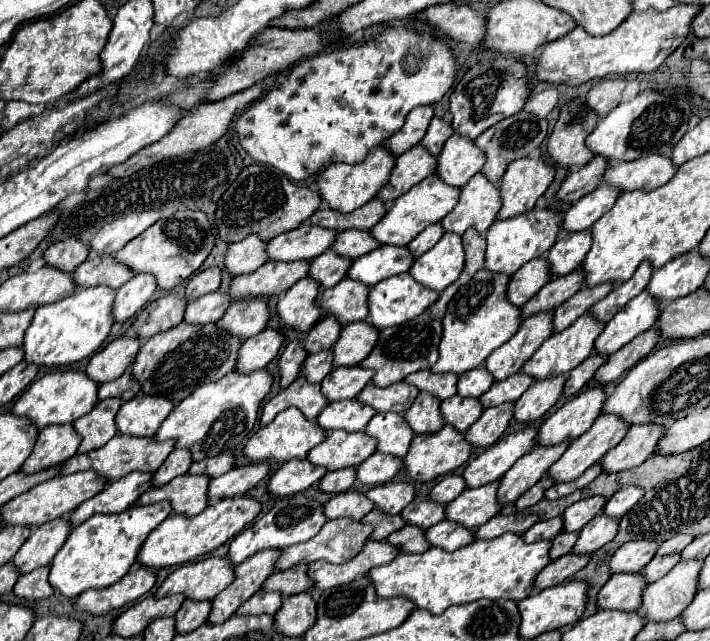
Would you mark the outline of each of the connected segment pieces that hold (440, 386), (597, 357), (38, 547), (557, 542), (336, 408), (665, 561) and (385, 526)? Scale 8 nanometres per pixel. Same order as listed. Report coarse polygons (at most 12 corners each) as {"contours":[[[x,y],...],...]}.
{"contours":[[[430,370],[408,376],[418,390],[440,400],[456,394],[458,376]],[[592,354],[578,364],[564,384],[564,394],[578,394],[608,360]],[[68,516],[34,528],[12,558],[18,572],[50,564],[72,526]],[[564,532],[554,538],[550,558],[572,552],[578,532]],[[356,398],[330,402],[316,422],[324,430],[364,430],[374,408]],[[680,554],[656,556],[642,570],[648,582],[662,578],[678,562]],[[374,508],[362,522],[374,526],[372,540],[386,536],[406,524],[400,514],[390,516]]]}

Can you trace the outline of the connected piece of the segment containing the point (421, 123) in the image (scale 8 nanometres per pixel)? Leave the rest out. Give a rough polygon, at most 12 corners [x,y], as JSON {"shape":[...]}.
{"shape":[[434,106],[414,108],[386,148],[400,156],[420,144]]}

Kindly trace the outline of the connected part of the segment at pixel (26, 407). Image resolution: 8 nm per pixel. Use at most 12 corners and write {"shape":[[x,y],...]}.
{"shape":[[82,370],[34,380],[12,412],[38,428],[68,424],[98,402]]}

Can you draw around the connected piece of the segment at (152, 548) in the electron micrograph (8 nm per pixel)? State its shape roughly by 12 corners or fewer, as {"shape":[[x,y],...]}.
{"shape":[[230,496],[152,530],[138,564],[166,568],[204,556],[260,512]]}

